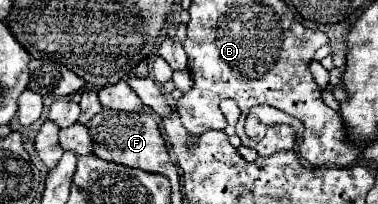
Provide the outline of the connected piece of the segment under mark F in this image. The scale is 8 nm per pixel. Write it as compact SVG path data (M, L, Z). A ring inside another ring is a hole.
M102 110L98 112L90 124L88 124L90 136L92 136L92 154L100 160L108 160L114 164L124 164L130 168L140 168L144 172L162 174L168 176L172 182L172 188L178 188L178 168L170 162L170 156L164 146L162 132L158 128L158 122L152 114L140 114L140 112L118 112L118 110Z

